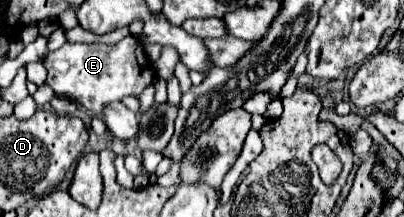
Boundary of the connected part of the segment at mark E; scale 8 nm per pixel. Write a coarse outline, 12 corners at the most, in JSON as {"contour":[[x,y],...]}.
{"contour":[[132,34],[48,52],[46,84],[102,114],[154,82]]}

